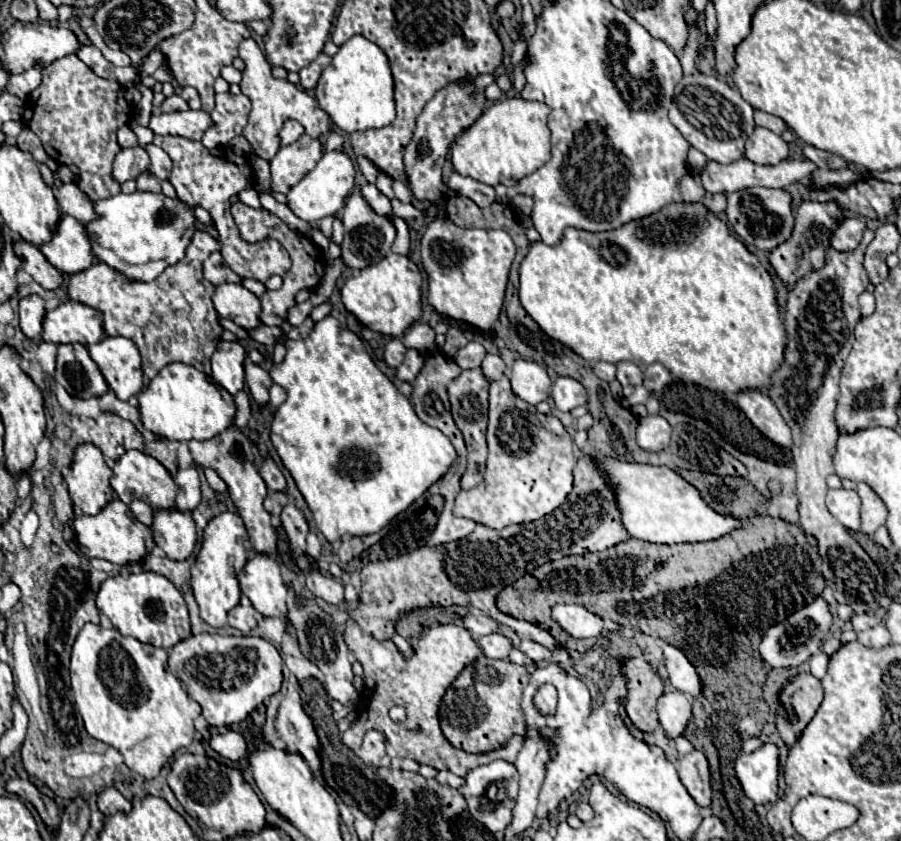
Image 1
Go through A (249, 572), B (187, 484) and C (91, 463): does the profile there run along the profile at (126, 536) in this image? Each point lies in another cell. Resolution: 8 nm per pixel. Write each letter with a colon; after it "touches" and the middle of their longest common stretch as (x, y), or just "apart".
A: apart
B: apart
C: touches (99, 510)

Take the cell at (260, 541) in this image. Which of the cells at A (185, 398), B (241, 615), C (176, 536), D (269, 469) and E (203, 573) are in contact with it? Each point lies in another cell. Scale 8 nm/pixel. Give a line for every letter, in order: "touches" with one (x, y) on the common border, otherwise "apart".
A: touches (213, 436)
B: apart
C: apart
D: touches (262, 477)
E: touches (244, 528)

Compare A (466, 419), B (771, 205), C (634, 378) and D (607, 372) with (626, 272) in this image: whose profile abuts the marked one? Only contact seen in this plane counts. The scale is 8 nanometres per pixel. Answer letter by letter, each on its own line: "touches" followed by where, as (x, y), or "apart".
A: apart
B: touches (742, 241)
C: touches (629, 361)
D: touches (603, 361)

